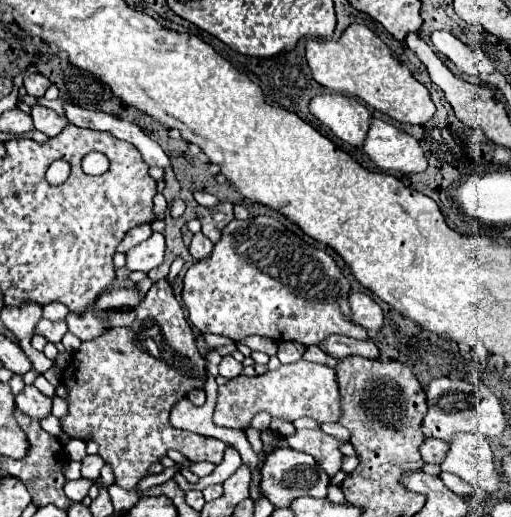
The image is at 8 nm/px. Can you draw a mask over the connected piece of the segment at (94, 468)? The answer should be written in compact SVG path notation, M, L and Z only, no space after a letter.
M95 454L95 456L85 456L83 460L81 460L81 476L83 478L99 478L99 470L101 470L101 466L103 466L105 462L103 462L103 458L99 456L99 454Z

